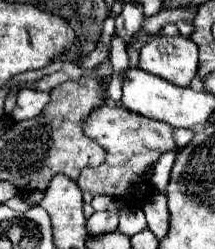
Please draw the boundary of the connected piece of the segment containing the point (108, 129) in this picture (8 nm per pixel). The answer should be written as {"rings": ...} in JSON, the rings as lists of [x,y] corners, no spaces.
{"rings":[[[103,104],[87,116],[87,120],[83,122],[83,132],[105,150],[105,162],[99,168],[83,170],[77,180],[77,186],[83,192],[91,192],[93,196],[97,194],[107,194],[113,198],[125,196],[131,202],[135,202],[135,206],[145,202],[151,188],[141,180],[141,176],[149,168],[153,168],[153,164],[163,152],[175,148],[173,126],[157,120],[145,120],[141,118],[141,114],[133,114],[121,106]]]}

